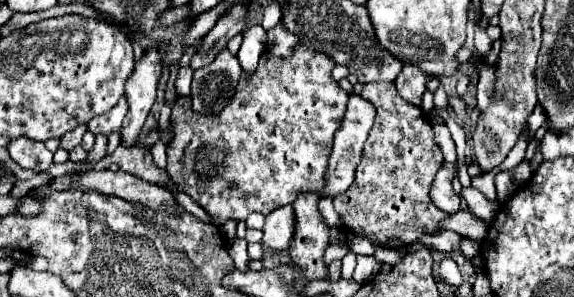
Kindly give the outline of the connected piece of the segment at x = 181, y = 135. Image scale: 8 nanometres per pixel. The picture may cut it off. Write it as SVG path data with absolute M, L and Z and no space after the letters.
M305 44L295 48L293 58L281 60L267 48L261 54L257 72L249 78L241 74L235 98L225 106L219 116L195 114L191 110L191 98L179 98L171 110L173 140L167 146L167 174L179 192L193 198L203 206L215 226L227 220L247 220L251 212L269 214L285 204L293 204L299 192L321 192L325 186L325 170L331 154L331 142L335 130L347 110L347 92L331 78L335 62Z

